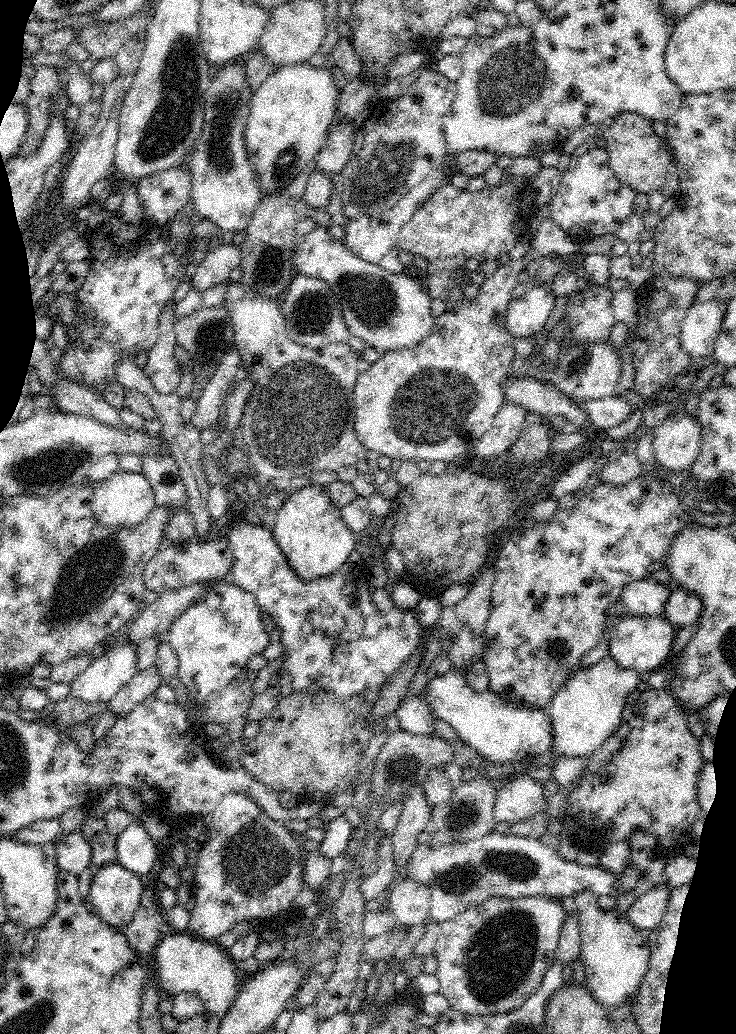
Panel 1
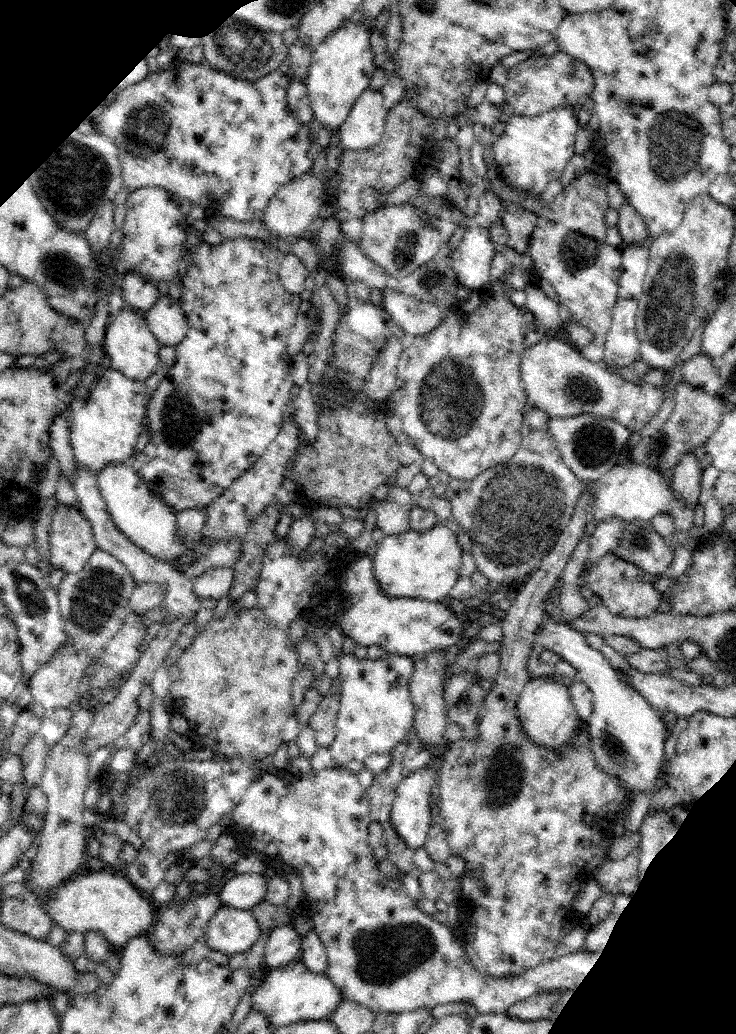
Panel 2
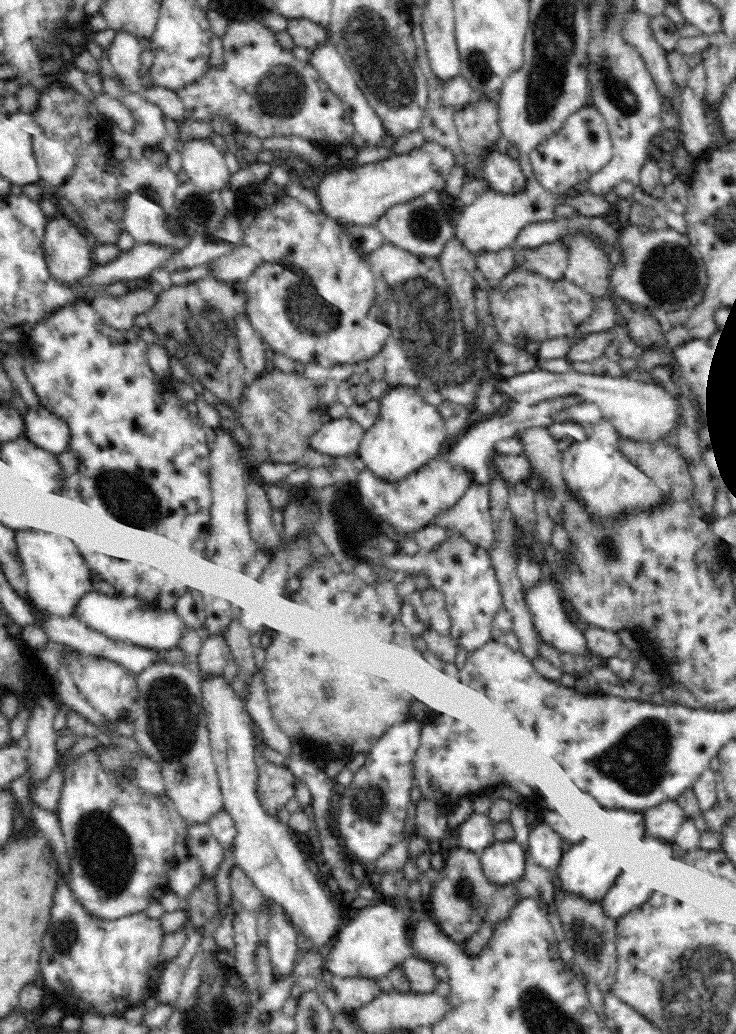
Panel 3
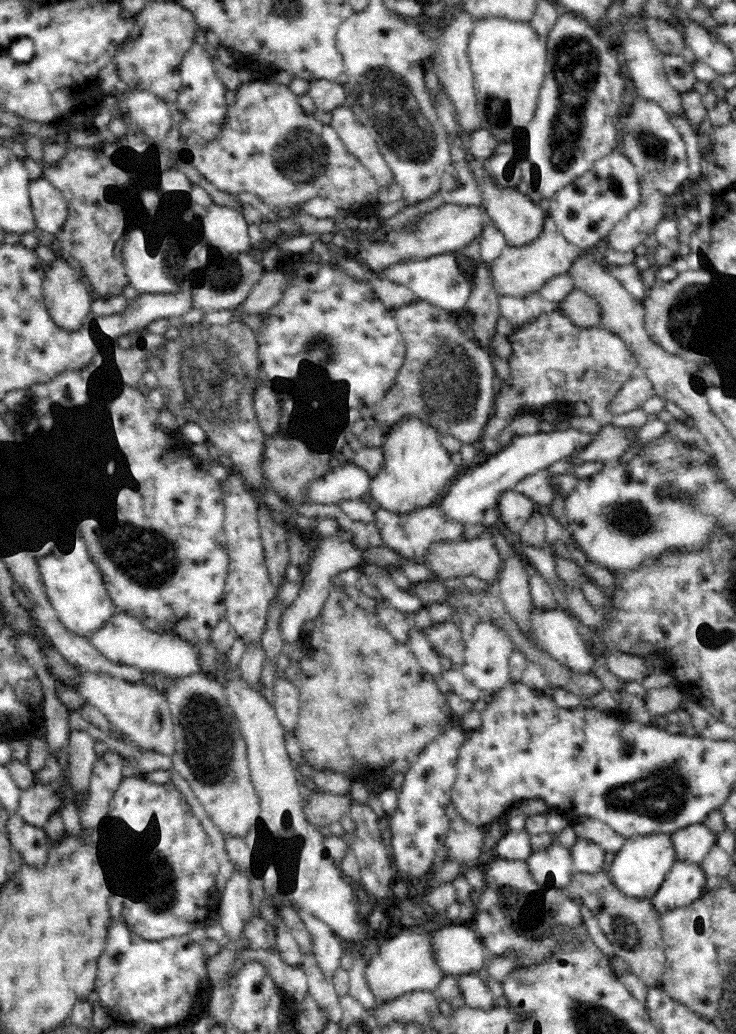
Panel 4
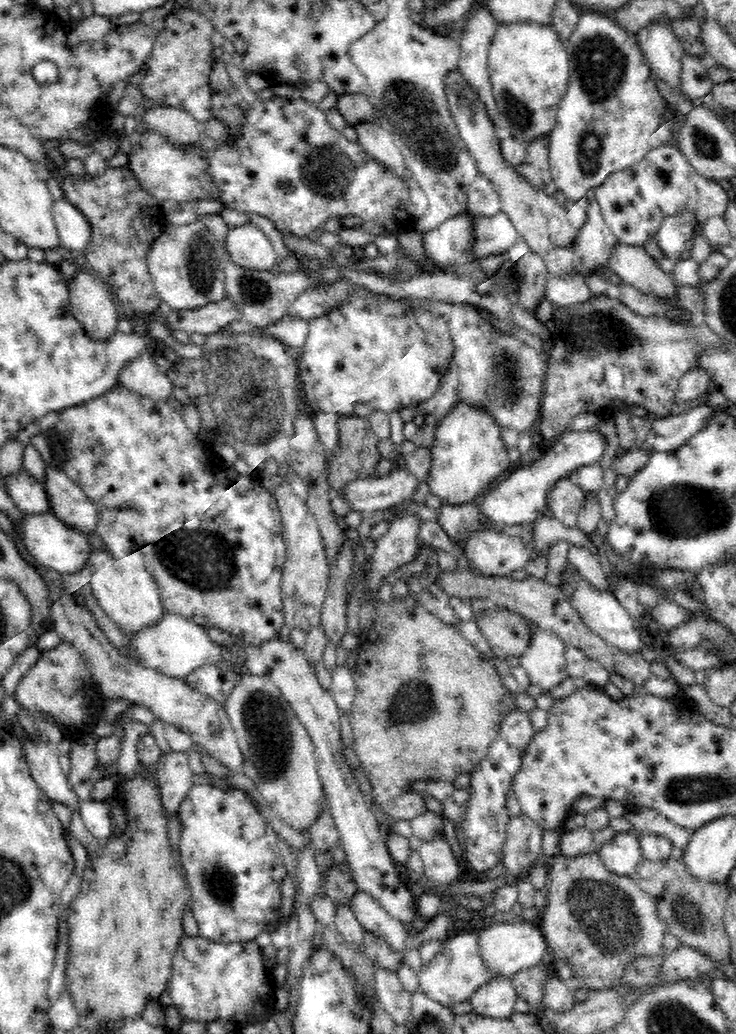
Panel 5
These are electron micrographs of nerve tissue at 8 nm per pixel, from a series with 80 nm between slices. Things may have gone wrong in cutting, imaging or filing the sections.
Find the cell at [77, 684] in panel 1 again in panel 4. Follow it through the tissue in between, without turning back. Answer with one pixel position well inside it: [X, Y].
[554, 629]

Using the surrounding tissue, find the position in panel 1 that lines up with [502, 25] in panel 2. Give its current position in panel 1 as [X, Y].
[711, 153]

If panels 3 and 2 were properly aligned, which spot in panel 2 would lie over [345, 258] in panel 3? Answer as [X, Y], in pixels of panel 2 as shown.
[514, 415]

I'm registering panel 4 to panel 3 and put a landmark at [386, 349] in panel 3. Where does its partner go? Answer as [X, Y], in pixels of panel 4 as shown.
[394, 393]

